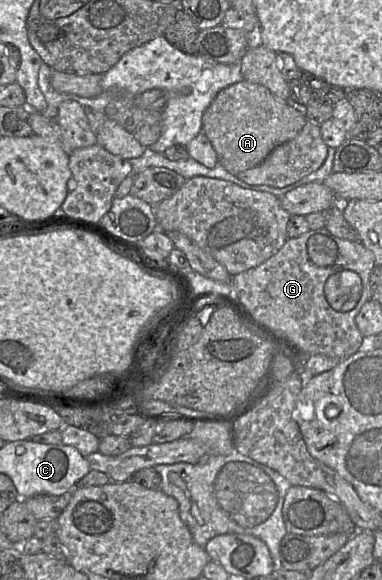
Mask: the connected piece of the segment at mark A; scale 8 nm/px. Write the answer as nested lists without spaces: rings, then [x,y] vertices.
[[[243,80],[214,97],[202,116],[202,133],[211,142],[219,164],[236,176],[261,164],[278,145],[293,139],[307,119],[262,85]]]

